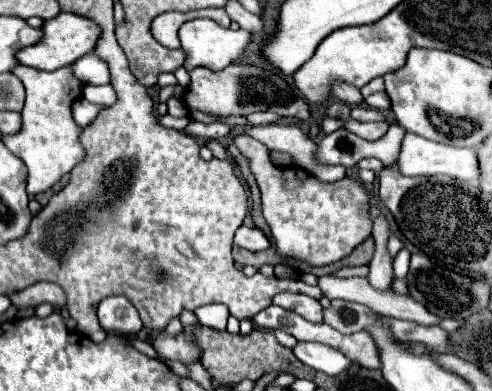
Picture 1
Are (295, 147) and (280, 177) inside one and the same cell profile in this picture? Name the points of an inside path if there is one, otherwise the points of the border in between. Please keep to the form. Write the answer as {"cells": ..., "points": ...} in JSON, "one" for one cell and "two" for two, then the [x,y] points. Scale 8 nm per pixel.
{"cells":"two","points":[[293,164],[296,167],[302,168],[305,172],[311,173],[321,182],[333,183],[346,176]]}

